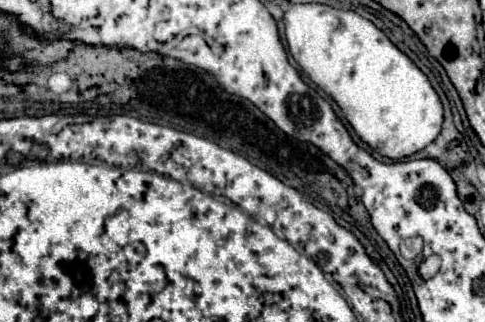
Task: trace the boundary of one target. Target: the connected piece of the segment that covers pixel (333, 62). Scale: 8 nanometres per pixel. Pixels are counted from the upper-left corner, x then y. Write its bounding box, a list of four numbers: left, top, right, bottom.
[284,5,442,161]

